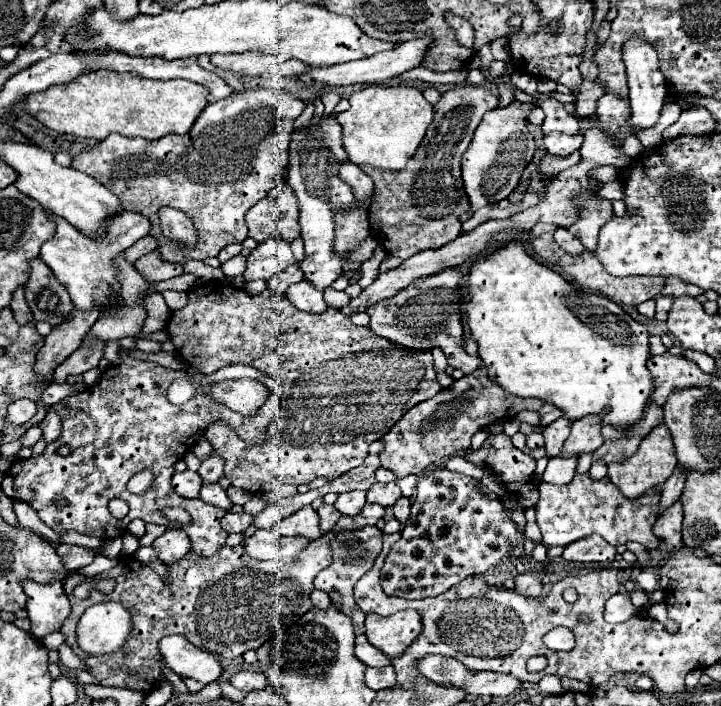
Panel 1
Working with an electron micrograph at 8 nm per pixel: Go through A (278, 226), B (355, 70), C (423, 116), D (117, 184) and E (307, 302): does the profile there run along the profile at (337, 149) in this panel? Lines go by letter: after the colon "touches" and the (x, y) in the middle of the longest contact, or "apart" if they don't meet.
A: touches (297, 204)
B: apart
C: touches (341, 137)
D: touches (287, 152)
E: touches (313, 286)

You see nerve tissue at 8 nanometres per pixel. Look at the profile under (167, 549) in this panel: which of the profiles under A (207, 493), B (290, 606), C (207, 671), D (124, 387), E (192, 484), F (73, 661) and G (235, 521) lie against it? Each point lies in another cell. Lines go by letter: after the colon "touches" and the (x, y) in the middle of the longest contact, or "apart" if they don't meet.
A: apart
B: touches (178, 560)
C: apart
D: touches (188, 539)
E: apart
F: apart
G: apart

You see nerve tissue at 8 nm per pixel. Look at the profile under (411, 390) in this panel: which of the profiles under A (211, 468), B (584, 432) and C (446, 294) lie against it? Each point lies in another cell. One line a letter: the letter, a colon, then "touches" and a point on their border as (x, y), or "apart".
A: touches (222, 459)
B: apart
C: touches (396, 343)

